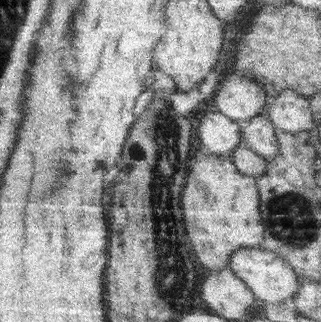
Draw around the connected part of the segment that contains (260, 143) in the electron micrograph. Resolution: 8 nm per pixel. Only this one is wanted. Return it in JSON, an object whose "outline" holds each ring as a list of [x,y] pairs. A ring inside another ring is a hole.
{"outline":[[[260,114],[247,126],[242,127],[242,133],[244,140],[251,145],[251,148],[269,160],[282,152],[282,144],[278,139],[278,129],[269,114]]]}

